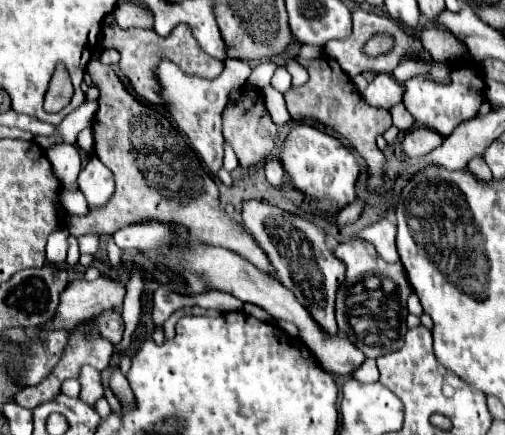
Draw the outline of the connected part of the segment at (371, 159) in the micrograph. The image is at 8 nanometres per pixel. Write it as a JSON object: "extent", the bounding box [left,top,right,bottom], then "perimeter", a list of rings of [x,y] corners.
{"extent":[284,54,392,192],"perimeter":[[[322,54],[322,56],[312,58],[312,60],[300,58],[298,62],[310,74],[310,84],[308,86],[312,86],[312,88],[308,88],[308,92],[318,92],[318,96],[306,96],[304,100],[304,85],[299,89],[291,88],[287,91],[284,94],[284,99],[292,119],[308,120],[310,118],[310,120],[320,122],[324,126],[330,126],[332,130],[336,130],[338,134],[342,134],[352,144],[352,148],[366,160],[368,170],[372,174],[370,182],[368,182],[368,190],[370,192],[376,192],[380,188],[380,184],[382,184],[382,174],[384,174],[382,172],[382,166],[386,164],[386,156],[376,146],[376,136],[378,134],[384,134],[392,126],[390,112],[368,106],[360,98],[360,94],[356,92],[352,80],[344,74],[344,70],[330,56]]]}

